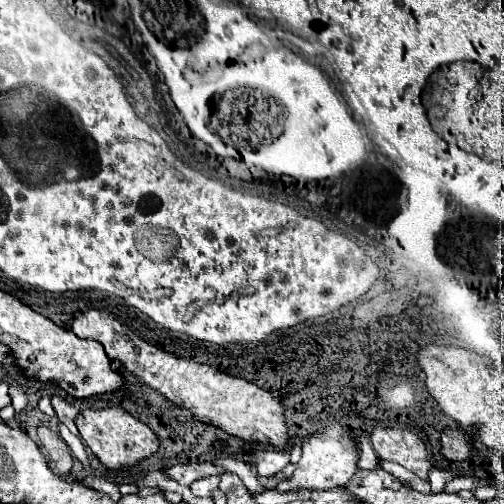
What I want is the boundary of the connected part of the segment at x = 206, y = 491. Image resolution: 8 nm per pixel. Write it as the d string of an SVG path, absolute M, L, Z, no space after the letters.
M218 476L200 478L200 480L196 480L196 482L190 484L190 490L192 490L196 496L210 496L210 494L218 488L218 482L220 482Z

